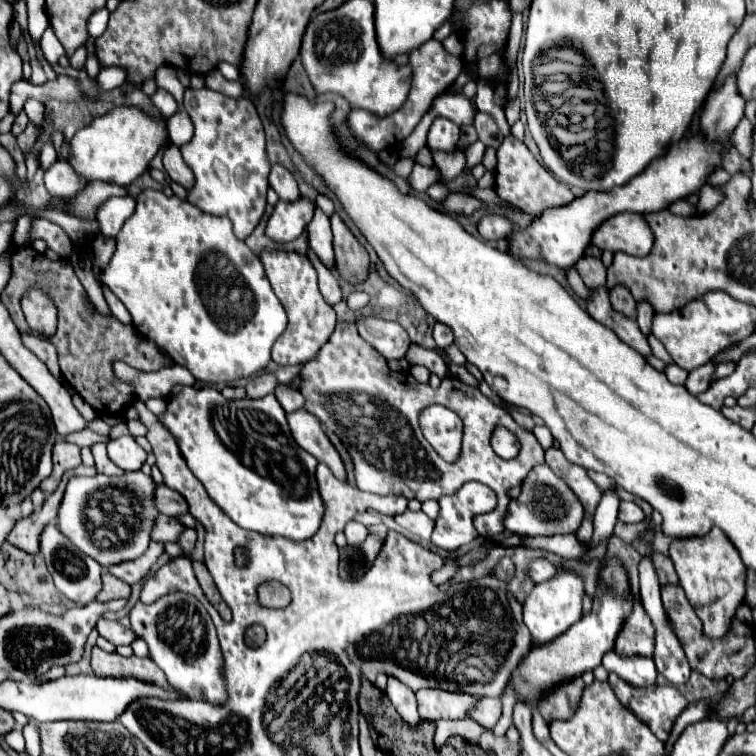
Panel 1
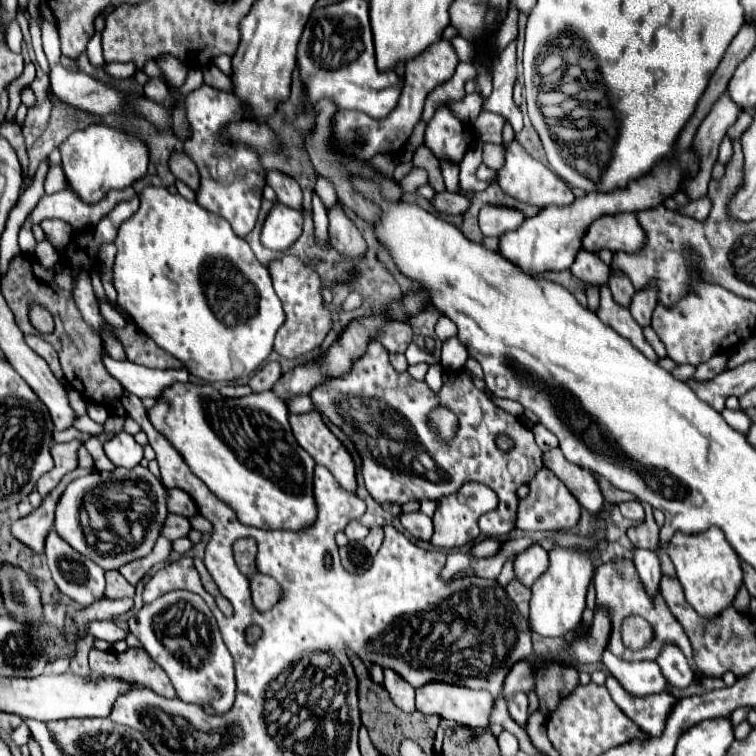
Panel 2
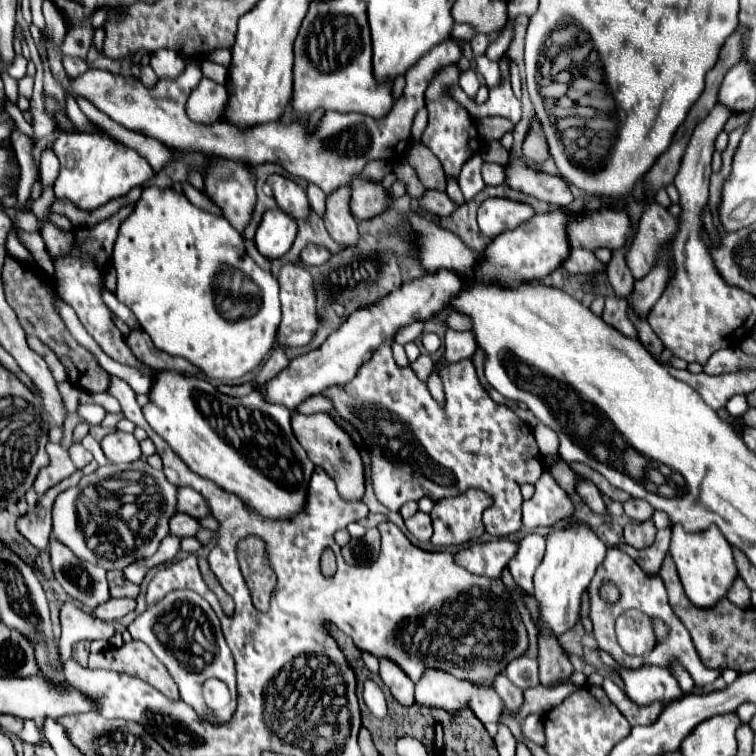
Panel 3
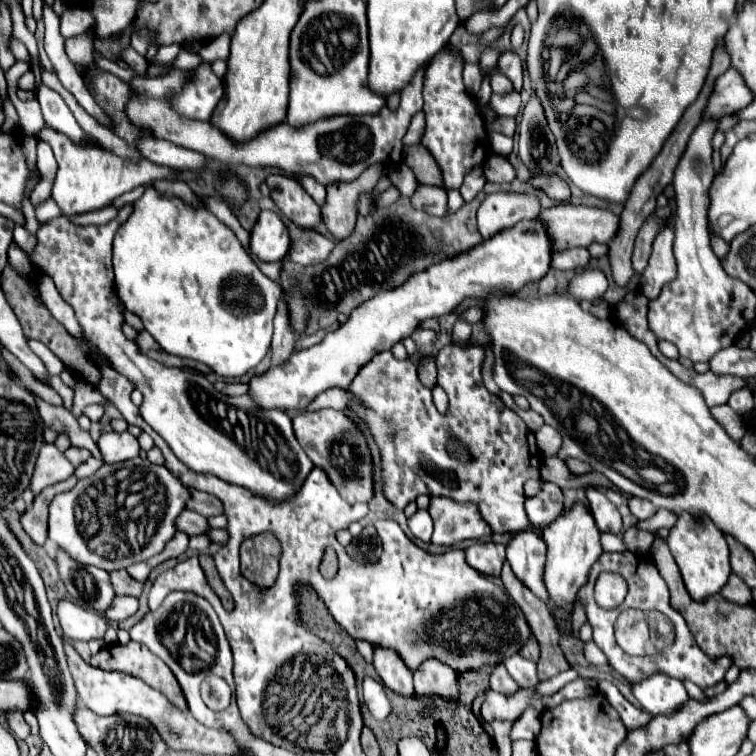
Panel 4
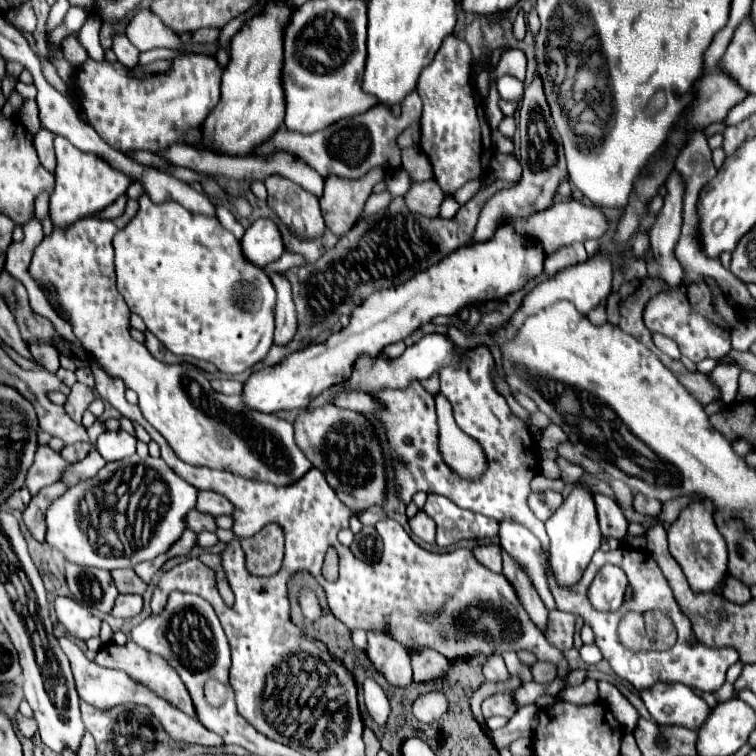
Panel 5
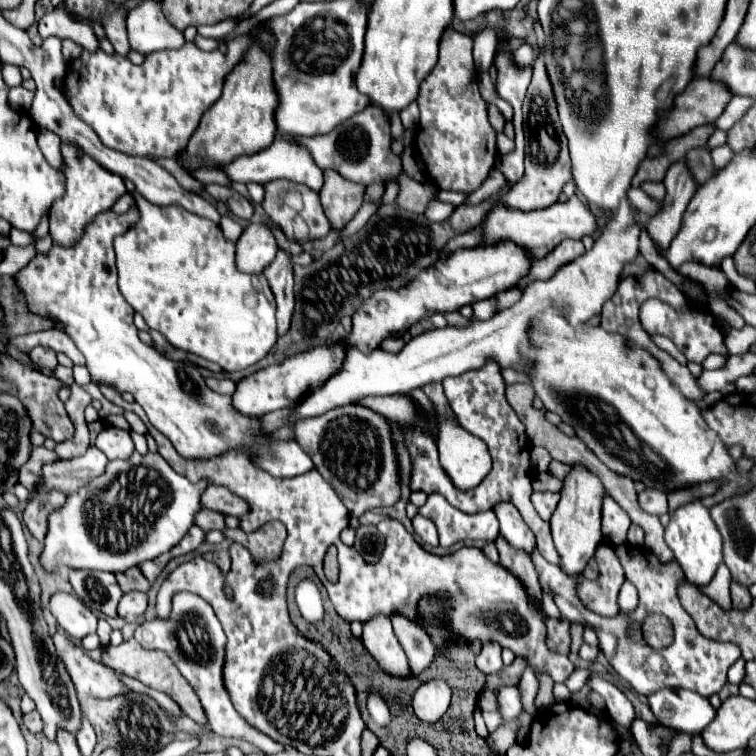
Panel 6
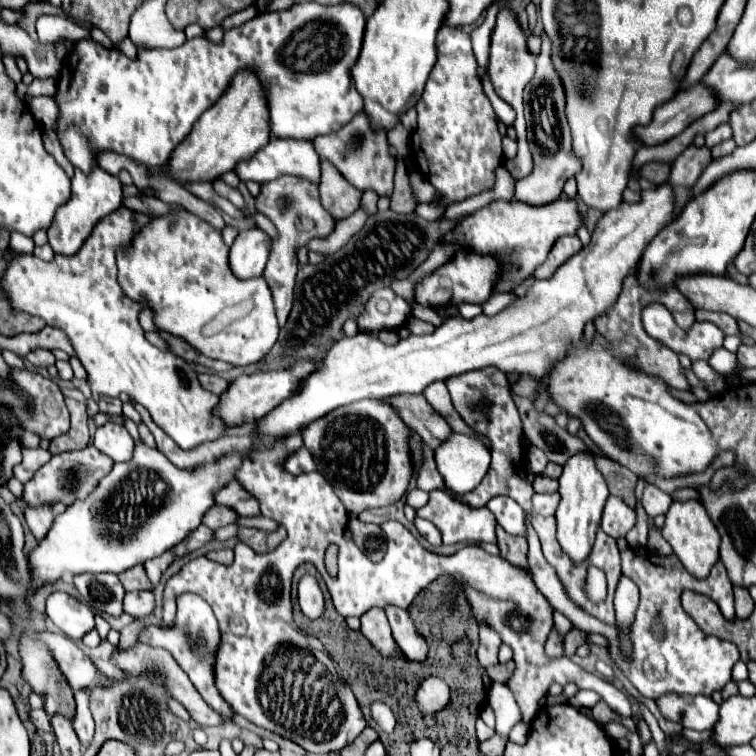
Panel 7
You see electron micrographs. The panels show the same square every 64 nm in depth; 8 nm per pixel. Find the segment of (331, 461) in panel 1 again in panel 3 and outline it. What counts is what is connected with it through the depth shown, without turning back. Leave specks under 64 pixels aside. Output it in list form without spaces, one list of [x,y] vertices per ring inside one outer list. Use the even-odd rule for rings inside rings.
[[[320,412],[320,414],[292,414],[292,430],[298,438],[298,442],[302,444],[302,448],[308,452],[308,458],[324,468],[328,472],[328,476],[336,482],[336,488],[340,492],[342,498],[346,500],[362,500],[364,498],[364,462],[362,462],[362,454],[360,448],[356,446],[356,442],[352,440],[352,436],[328,414],[328,412]]]

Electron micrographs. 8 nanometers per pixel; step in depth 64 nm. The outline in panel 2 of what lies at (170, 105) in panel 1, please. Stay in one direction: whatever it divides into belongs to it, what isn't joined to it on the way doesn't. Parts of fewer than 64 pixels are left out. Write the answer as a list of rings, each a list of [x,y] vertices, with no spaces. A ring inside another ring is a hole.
[[[148,78],[146,86],[144,86],[144,94],[152,100],[162,100],[164,104],[166,104],[166,98],[170,98],[166,92],[166,84],[158,78]]]

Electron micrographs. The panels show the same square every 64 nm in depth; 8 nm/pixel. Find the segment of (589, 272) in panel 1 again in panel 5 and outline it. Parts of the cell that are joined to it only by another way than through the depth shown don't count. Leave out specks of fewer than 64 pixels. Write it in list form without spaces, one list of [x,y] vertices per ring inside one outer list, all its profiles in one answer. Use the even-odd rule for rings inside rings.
[[[574,243],[570,246],[562,246],[558,248],[556,252],[548,254],[546,260],[544,260],[544,274],[548,276],[554,276],[556,272],[560,272],[562,268],[570,266],[570,264],[576,264],[576,262],[584,262],[588,258],[583,243]]]

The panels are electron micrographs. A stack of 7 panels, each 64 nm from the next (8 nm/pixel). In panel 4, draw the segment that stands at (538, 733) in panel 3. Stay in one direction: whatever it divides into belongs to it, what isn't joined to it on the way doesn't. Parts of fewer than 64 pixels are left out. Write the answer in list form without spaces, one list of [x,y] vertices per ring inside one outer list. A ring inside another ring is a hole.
[[[526,708],[524,714],[512,724],[512,730],[510,730],[510,740],[520,740],[520,738],[526,738],[526,740],[536,740],[540,732],[540,714],[536,712],[536,708]]]

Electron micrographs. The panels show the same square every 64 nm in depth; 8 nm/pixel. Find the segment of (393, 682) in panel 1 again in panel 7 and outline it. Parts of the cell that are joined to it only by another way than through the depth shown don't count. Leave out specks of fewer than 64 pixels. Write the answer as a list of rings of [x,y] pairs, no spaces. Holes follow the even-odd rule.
[[[370,608],[360,620],[362,620],[360,630],[372,642],[372,646],[380,650],[380,654],[384,654],[384,656],[400,654],[400,648],[396,646],[396,642],[392,638],[390,624],[388,624],[386,614],[384,614],[382,608]]]

